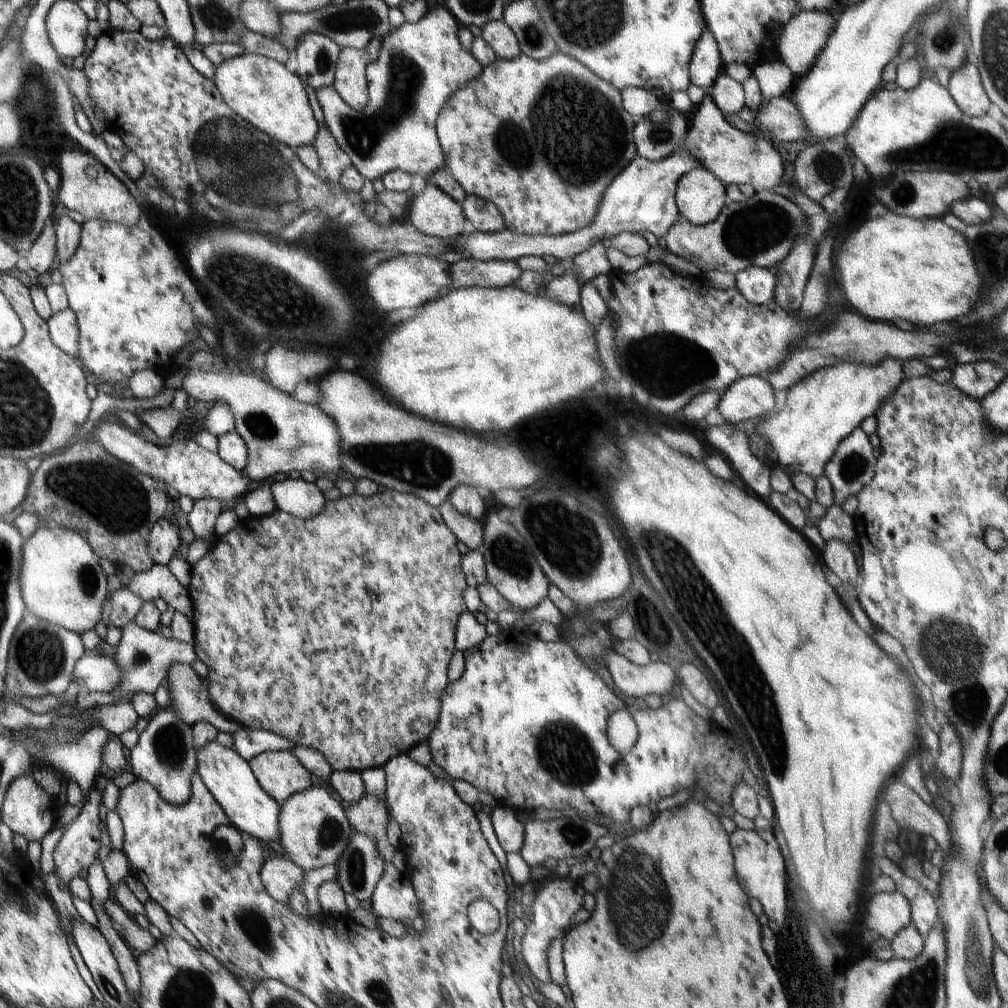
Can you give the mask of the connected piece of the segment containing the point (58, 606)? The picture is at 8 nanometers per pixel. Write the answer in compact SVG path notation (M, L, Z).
M55 523L47 528L38 527L32 536L25 540L21 550L19 585L28 613L79 635L94 629L96 622L101 619L102 605L108 593L107 574L99 562L99 556L81 534Z

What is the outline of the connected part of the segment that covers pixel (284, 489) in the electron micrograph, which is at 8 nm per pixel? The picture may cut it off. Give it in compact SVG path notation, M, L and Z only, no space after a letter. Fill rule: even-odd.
M300 475L275 481L270 487L278 511L286 511L299 519L312 518L325 504L323 492Z

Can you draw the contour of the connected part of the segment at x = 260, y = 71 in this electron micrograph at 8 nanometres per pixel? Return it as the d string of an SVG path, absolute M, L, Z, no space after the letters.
M244 53L242 56L225 60L222 64L215 66L215 75L212 80L222 95L223 101L253 127L293 149L313 146L320 126L308 102L308 95L304 90L306 85L296 73L288 71L286 65L262 55Z

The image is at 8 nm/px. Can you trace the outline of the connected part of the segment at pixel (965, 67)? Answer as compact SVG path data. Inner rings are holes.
M964 61L960 68L951 72L947 89L964 114L972 118L988 114L992 102L984 90L978 69L970 61Z

